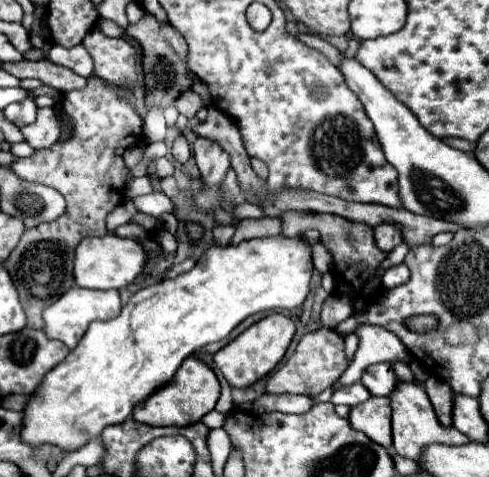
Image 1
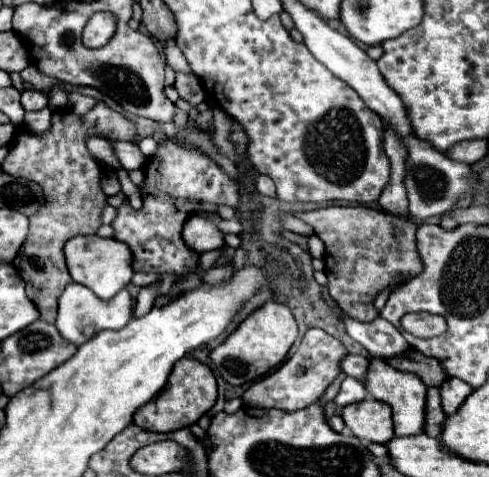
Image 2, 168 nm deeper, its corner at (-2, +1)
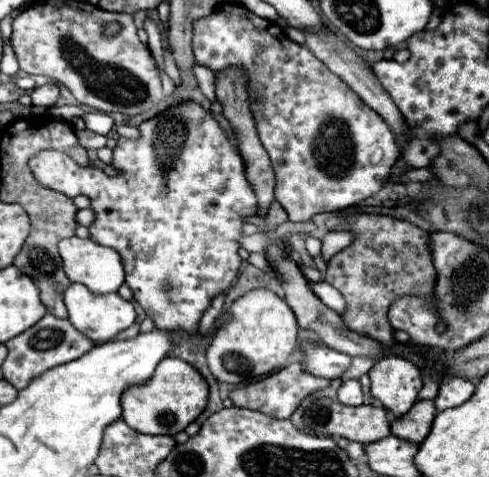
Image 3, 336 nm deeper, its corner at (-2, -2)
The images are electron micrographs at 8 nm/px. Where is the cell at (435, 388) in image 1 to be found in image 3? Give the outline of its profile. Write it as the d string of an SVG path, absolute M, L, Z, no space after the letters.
M418 401L404 417L398 417L392 421L390 431L400 439L420 443L428 435L434 415L436 415L436 409L432 401Z

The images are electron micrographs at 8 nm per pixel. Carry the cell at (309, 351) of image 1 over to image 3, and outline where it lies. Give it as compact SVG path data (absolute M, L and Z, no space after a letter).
M292 363L292 365L284 367L284 369L280 369L278 373L272 373L272 375L268 375L268 377L256 381L256 383L236 387L234 391L230 391L228 397L232 399L232 403L236 407L260 411L260 413L276 417L276 419L288 419L306 395L310 395L314 391L320 391L326 385L328 385L328 379L310 377L310 373L302 373L302 367L298 363Z

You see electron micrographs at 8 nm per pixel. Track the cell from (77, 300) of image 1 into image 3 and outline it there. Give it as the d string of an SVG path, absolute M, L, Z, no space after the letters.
M72 283L64 293L64 303L70 313L70 321L80 333L86 333L92 341L108 341L126 327L130 327L136 321L134 305L126 299L122 299L118 293L106 293L106 295L94 295L88 291L88 287L80 283Z

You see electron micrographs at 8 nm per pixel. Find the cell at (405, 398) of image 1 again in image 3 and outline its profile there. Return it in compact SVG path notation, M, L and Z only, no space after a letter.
M384 357L370 369L370 391L376 401L392 411L394 417L402 417L418 397L422 389L420 369L402 357Z

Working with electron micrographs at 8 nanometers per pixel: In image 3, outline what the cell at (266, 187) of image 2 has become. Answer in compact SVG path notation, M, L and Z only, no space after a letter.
M274 201L266 213L266 217L258 217L258 215L250 216L246 219L246 222L252 223L258 227L258 231L272 231L276 229L278 225L286 223L288 221L288 213L282 209L282 205L278 201Z

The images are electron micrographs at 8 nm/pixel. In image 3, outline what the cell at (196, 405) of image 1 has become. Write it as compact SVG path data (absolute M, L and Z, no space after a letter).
M164 357L146 385L130 385L122 393L122 419L138 433L176 435L184 431L208 403L208 385L204 377L186 361Z

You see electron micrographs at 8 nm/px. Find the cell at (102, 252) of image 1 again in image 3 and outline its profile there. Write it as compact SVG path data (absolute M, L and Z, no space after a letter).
M78 237L62 239L58 243L58 249L64 261L64 271L72 283L82 283L92 293L102 293L102 295L118 291L118 287L124 283L124 267L122 267L120 255L114 249L100 247L90 239L78 239Z

